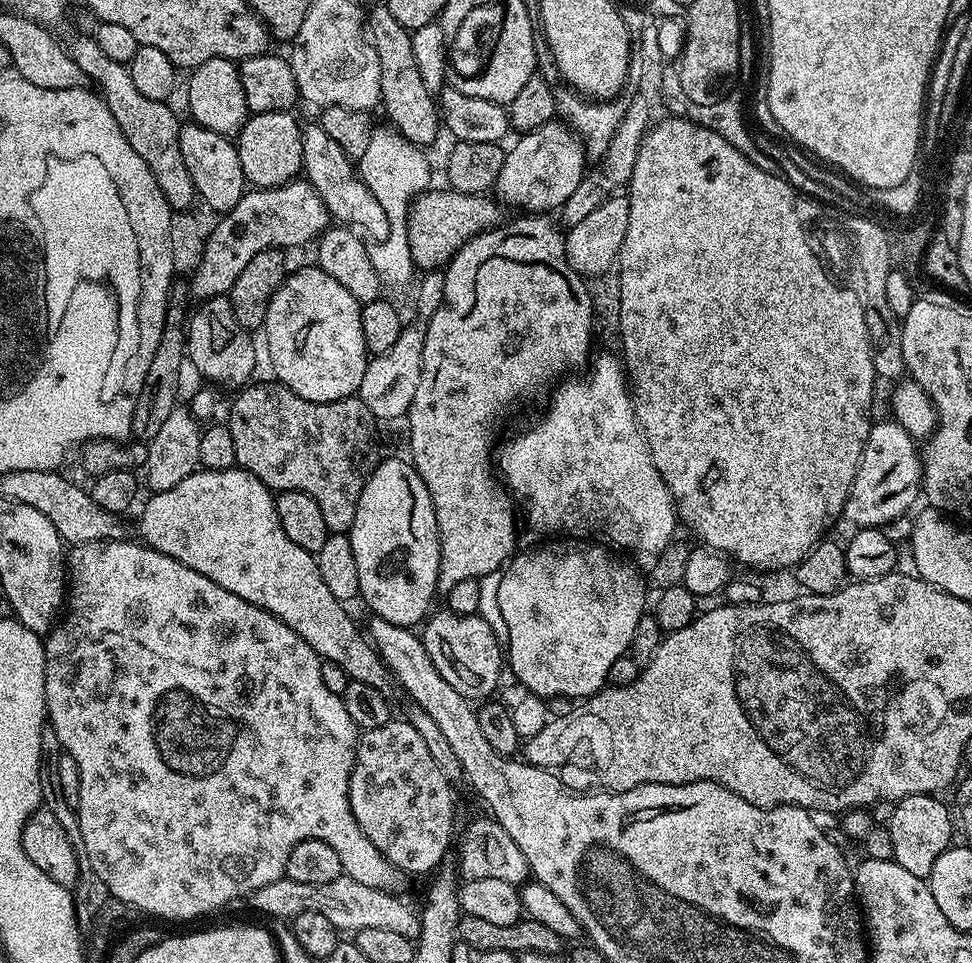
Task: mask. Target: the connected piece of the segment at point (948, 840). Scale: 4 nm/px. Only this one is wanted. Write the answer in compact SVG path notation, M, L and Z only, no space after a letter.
M932 794L908 796L895 805L893 814L886 827L890 830L890 842L894 842L892 859L902 870L910 870L910 874L926 878L934 870L934 862L953 843L954 816L949 808Z

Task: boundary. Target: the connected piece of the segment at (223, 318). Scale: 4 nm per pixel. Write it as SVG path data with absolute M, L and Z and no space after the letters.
M227 295L212 296L199 307L193 316L191 313L186 324L186 356L190 364L206 379L213 380L208 381L213 385L236 389L247 385L253 379L252 371L256 368L256 348L248 337L251 336L249 329L243 328L234 318L234 306Z

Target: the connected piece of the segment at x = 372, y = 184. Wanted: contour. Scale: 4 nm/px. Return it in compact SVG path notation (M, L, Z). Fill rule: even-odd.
M391 126L383 127L373 127L370 146L366 146L366 154L358 157L358 175L370 194L378 198L390 222L388 237L369 247L370 262L374 262L374 270L378 270L381 285L388 287L389 284L392 288L400 288L403 284L413 283L414 265L408 241L408 210L412 201L431 185L428 183L432 180L432 168L424 157L425 149L421 145L411 144Z

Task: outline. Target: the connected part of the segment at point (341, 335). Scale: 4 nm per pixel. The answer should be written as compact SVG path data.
M318 266L311 267L289 271L274 290L262 335L268 343L275 379L294 394L325 404L359 393L370 354L362 338L362 305L330 274Z

